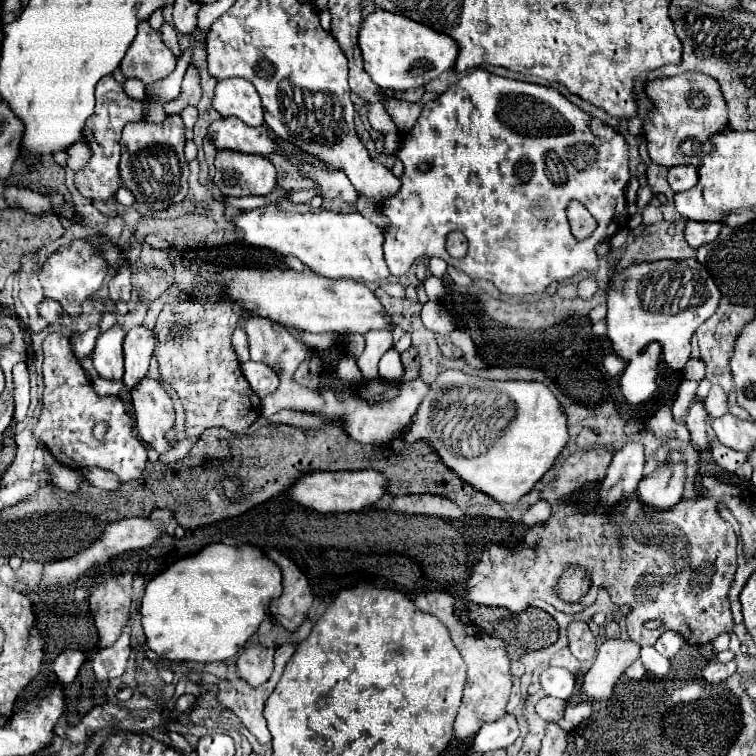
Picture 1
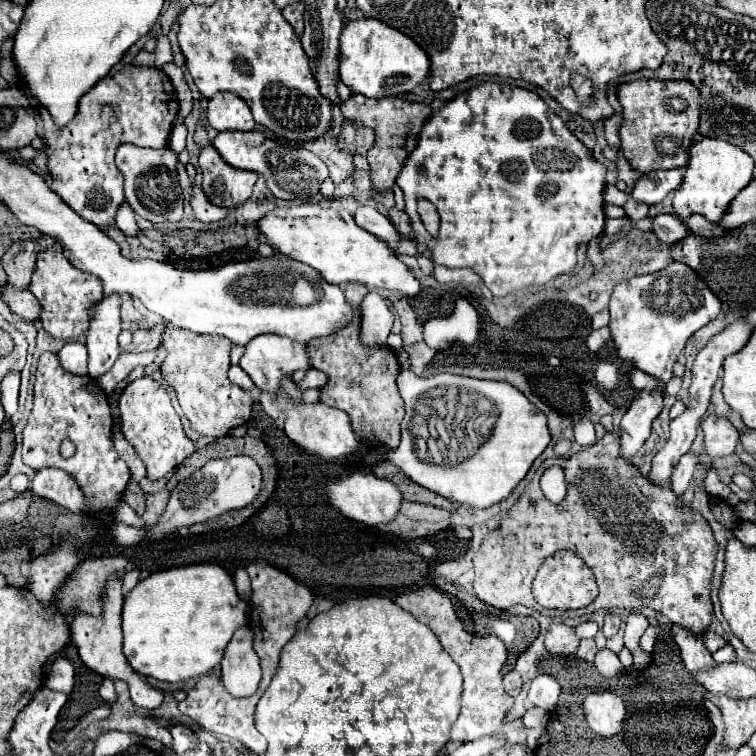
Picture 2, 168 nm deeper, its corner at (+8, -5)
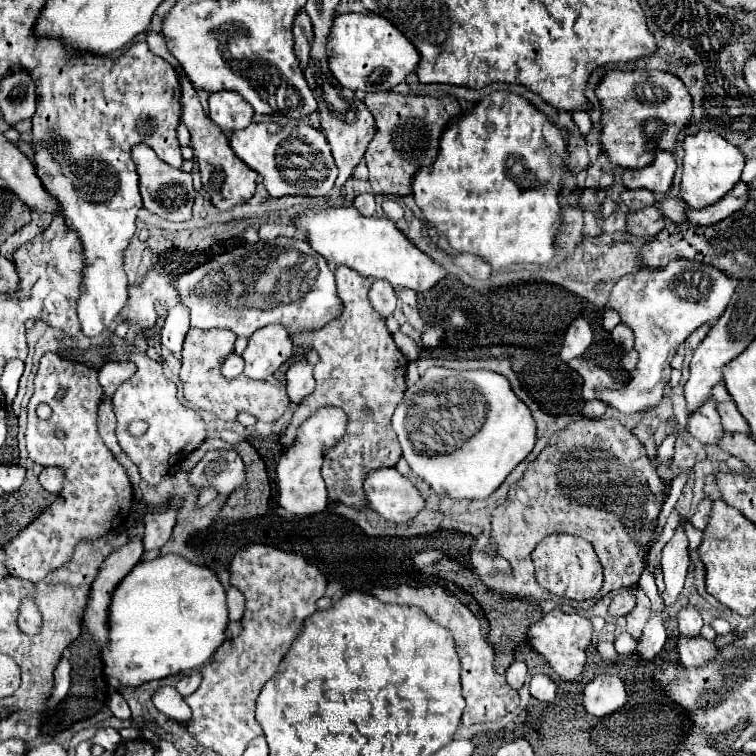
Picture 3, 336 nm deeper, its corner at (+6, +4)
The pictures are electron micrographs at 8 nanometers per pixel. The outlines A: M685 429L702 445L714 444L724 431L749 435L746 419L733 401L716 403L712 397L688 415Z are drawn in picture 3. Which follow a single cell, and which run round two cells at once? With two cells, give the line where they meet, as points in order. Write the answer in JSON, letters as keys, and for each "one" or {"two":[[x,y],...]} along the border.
{"A":{"two":[[717,403],[717,414],[721,426],[725,430]]}}

